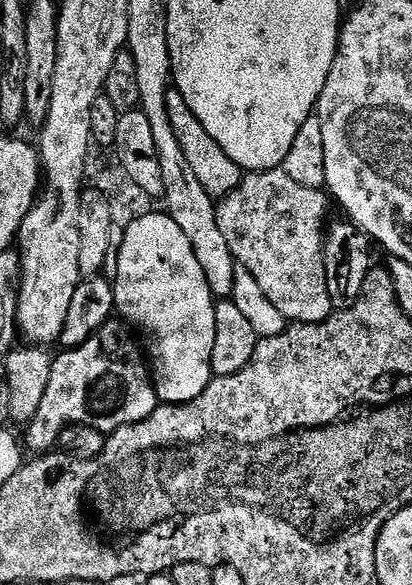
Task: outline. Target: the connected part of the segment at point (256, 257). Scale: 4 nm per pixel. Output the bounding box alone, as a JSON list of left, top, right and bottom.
[217,170,335,324]

